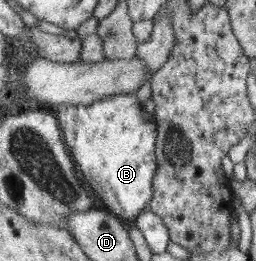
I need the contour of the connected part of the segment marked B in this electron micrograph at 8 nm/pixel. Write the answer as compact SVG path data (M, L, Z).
M129 93L128 95L127 94L116 94L115 96L109 96L107 98L102 98L101 100L97 100L88 105L83 105L83 104L79 104L79 105L65 104L65 105L66 105L65 111L64 111L64 106L63 106L63 109L61 109L61 106L60 106L60 108L53 108L53 109L61 110L60 114L59 114L59 112L57 112L57 119L59 119L59 125L61 125L61 128L63 130L65 130L65 142L69 143L69 148L72 150L73 158L76 159L77 166L80 167L80 169L81 169L82 177L85 179L85 182L88 182L90 190L93 191L93 194L94 194L93 198L97 198L98 206L103 208L105 211L107 211L109 213L117 214L117 216L119 218L126 218L126 220L131 222L131 224L134 223L137 216L139 216L139 214L141 214L141 212L143 212L143 210L148 209L149 202L152 201L152 197L154 196L154 193L155 193L155 191L153 190L153 185L151 184L151 182L153 182L153 176L155 176L155 170L157 170L157 158L155 157L155 145L157 142L157 137L159 136L159 126L156 123L155 116L145 112L145 109L143 109L142 104L139 103L139 99L137 99L136 93Z

